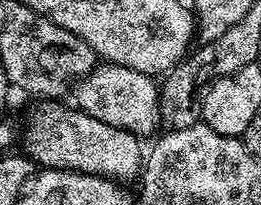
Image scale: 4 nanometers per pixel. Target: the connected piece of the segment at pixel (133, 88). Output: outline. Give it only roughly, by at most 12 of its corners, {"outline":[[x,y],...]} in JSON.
{"outline":[[103,62],[74,103],[146,138],[160,127],[156,77]]}

